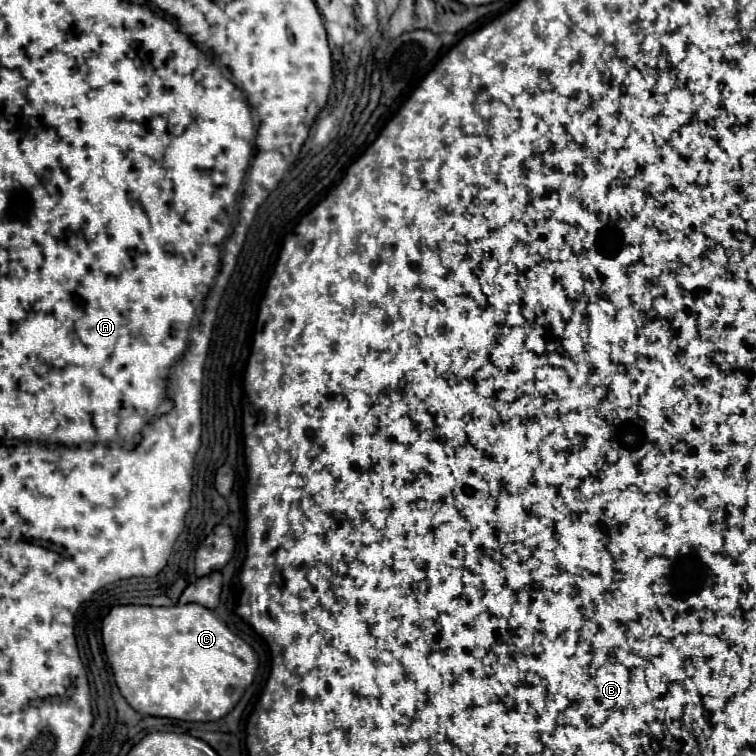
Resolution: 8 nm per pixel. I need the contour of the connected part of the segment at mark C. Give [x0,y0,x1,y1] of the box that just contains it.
[102,603,258,721]

